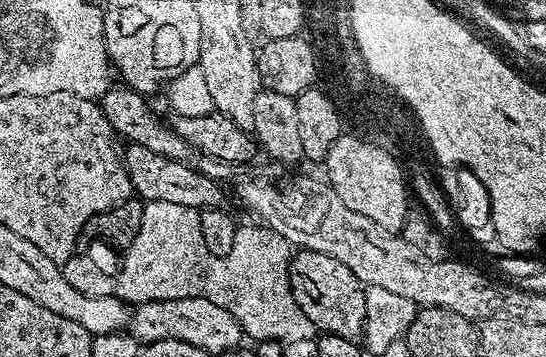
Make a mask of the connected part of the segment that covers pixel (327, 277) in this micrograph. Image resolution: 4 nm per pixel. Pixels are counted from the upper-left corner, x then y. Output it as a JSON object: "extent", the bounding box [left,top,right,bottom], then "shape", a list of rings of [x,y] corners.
{"extent":[289,248,365,341],"shape":[[[298,248],[289,262],[289,282],[295,303],[299,303],[303,315],[311,319],[314,330],[325,335],[339,335],[348,341],[362,336],[365,328],[365,289],[355,271],[339,263],[339,259],[319,251]]]}

